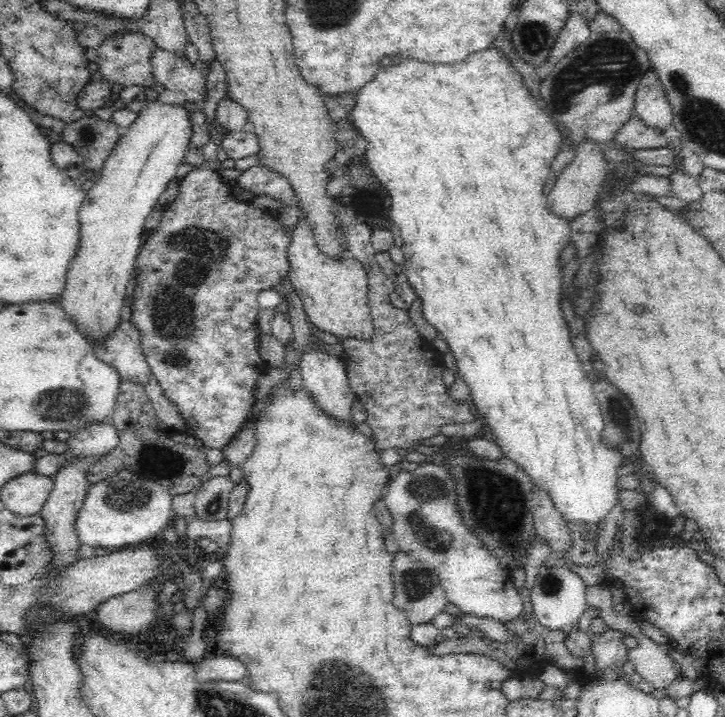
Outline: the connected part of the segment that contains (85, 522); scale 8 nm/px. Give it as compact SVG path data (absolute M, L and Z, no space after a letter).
M120 471L91 484L83 500L82 508L77 512L74 527L81 544L90 546L93 549L100 547L119 550L130 546L130 544L139 544L148 540L148 538L154 539L161 533L162 528L172 521L173 517L172 495L169 493L168 488L162 486L154 478L142 477L128 471Z

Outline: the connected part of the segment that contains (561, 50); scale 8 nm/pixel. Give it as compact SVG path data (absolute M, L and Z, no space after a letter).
M573 9L572 14L566 19L565 25L562 27L550 55L542 62L542 65L554 66L569 52L572 52L585 40L588 40L592 32L590 32L586 23L588 22L584 21L584 19L576 13L575 9Z

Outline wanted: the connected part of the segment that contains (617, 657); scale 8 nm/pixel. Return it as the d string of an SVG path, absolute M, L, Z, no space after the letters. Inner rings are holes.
M610 630L602 636L592 635L592 647L594 663L598 673L608 665L612 667L629 666L627 662L627 652L624 646L623 638L627 633Z

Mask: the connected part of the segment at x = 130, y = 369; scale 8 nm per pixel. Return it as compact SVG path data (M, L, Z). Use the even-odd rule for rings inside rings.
M120 321L111 337L96 343L93 351L98 359L117 370L120 382L130 381L145 388L152 377L138 329L131 322Z

